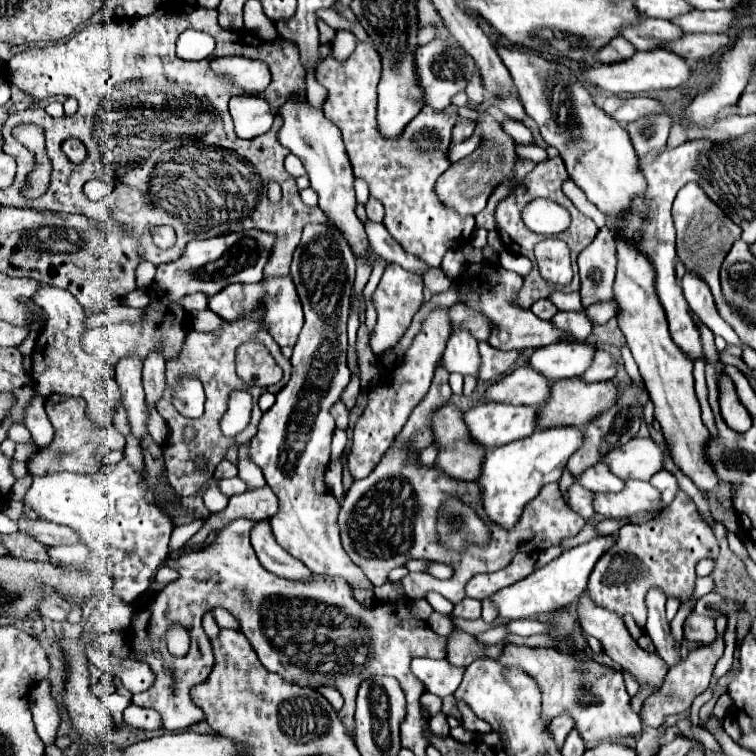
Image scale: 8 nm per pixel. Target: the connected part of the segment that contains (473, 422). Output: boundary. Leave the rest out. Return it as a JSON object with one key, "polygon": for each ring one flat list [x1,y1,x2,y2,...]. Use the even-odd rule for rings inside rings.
{"polygon":[[486,402,464,414,472,438,484,448,496,448,530,436,538,428,538,412,532,406,512,406,502,402]]}

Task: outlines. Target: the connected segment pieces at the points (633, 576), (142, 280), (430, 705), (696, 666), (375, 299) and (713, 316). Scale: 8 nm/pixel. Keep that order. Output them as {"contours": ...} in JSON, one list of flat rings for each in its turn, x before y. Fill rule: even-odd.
{"contours":[[[680,492,674,498,674,502,668,506,668,510,664,510,664,518,656,518,656,520,644,522,640,526,638,524,622,526,622,534,618,534,616,546,608,554,604,554,604,558,600,558,600,562,594,566,594,570,588,578,588,592,590,592,590,598,598,606,612,610,618,616,632,614,638,628,644,630,644,624,646,624,644,596,648,594,648,590,660,588,666,596,676,596,680,602,686,602,686,600,690,600,690,596,694,596,696,562,700,562,702,558,716,558,716,556,718,556,718,542,716,542,712,528,700,518,696,504,684,492]],[[142,260,138,264,138,270,136,270,136,284,138,284,138,288,148,288,152,284,154,272,156,272,156,266,152,262]],[[424,692,420,698,420,706,424,706,428,710,428,716,436,716,442,708,442,700,430,692]],[[718,636,714,644,694,648,694,650,688,654,688,658,684,658,678,666,670,668,668,678,666,678,666,686,662,688,662,694,670,692,670,698,646,700,646,702,644,702,644,712,642,712,642,722,648,724,648,726,658,728,658,726,662,724,662,718,664,718,664,716,668,716,668,714,678,714,678,712,688,710,688,708,692,706,694,698,696,698,698,694,702,694,702,692,708,688,708,682,710,682,712,670,714,670,716,662,720,660,722,652,724,652,724,640,722,640,722,636]],[[388,264,386,266,384,276,382,276,378,288,372,294,372,304,374,304,376,312,378,312,378,324,376,324,374,334,370,338,370,346,372,346,372,350,374,350,376,356,380,356,386,350,390,350,390,348,396,346,396,342,400,340,400,336,410,326,412,316,420,310,422,298,424,298,422,296,422,282,420,282,418,274,408,272,402,266,398,266,398,264]],[[686,274,680,282,682,286,682,292,684,292,684,298,686,302,690,304,692,312,716,334,716,336,722,336,728,344,738,344,742,346,740,338,736,336,736,332,732,330,732,326,728,322,724,322,716,310,716,304,714,304,714,298,712,298,712,292,708,290,706,282,700,282,700,278,696,278,694,274]]]}

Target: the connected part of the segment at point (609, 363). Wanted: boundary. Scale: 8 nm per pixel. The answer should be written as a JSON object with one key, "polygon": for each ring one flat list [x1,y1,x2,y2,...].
{"polygon":[[598,350,592,366,582,374,586,382,600,382,600,380,612,380,618,372,618,362,610,352]]}

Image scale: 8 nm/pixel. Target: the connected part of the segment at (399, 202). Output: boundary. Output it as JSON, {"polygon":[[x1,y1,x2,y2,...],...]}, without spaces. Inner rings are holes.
{"polygon":[[358,40,356,50,344,64,328,56,318,68,318,82,328,88,324,114,328,120,336,122,342,132,354,176,364,178,370,186,370,194,384,204,386,230,408,254,438,268,442,256,450,248,466,246,476,228,474,218,452,214,452,210,436,202,434,194,436,178,452,164,448,160,448,150,452,128,460,122,460,116,446,116,444,110,424,106,398,138,382,136,376,123,377,85,381,70,378,52,362,40]]}

